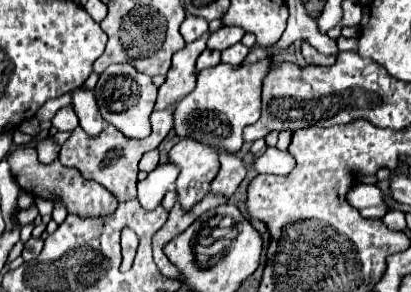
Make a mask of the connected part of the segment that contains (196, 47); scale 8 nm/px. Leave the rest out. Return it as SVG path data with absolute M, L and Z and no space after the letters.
M204 34L202 38L194 40L194 44L186 44L182 50L178 50L172 58L172 66L166 74L164 84L158 88L158 100L154 110L164 110L178 100L182 100L186 94L190 94L196 86L196 58L198 54L206 48L206 38L210 36Z

